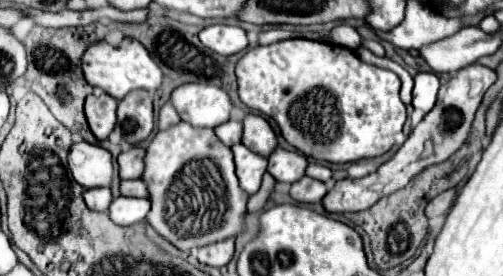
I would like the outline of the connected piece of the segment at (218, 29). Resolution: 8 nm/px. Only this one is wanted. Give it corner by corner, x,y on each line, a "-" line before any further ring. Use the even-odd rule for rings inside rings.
214,24
200,32
200,42
220,56
230,56
242,52
248,46
246,32
240,26

